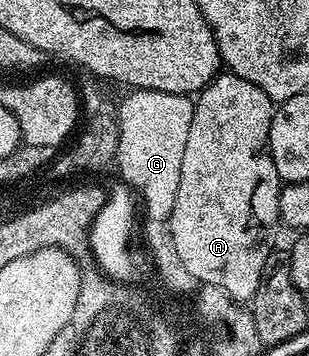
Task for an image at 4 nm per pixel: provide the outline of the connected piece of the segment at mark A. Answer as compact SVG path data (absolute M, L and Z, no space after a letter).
M219 73L204 89L196 96L194 102L194 116L191 119L191 129L188 130L187 145L184 146L183 161L180 162L178 203L176 215L173 217L173 231L176 235L177 250L180 251L181 259L185 266L193 274L203 279L214 281L214 285L223 289L232 299L238 301L252 300L255 289L259 289L259 277L263 273L263 265L267 265L267 257L275 249L273 243L277 239L277 227L281 223L279 213L279 197L281 196L282 181L275 169L275 161L268 153L269 130L273 120L275 104L273 100L259 89L259 85L251 85L251 81L243 81L243 77L232 73Z

